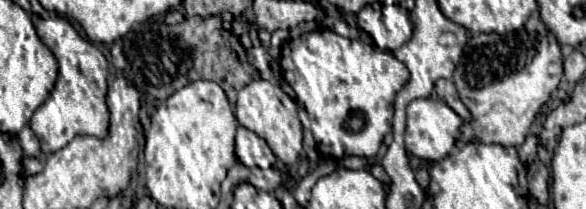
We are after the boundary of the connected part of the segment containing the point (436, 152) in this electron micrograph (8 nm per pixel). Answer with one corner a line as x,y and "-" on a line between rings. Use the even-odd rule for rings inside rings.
415,99
407,107
407,127
405,127
405,149
427,161
439,161
451,153
459,139
459,127
461,117
449,109
445,103
439,103
437,99

